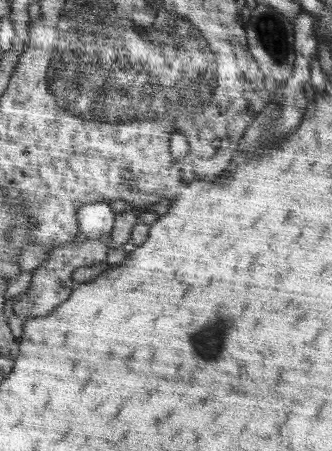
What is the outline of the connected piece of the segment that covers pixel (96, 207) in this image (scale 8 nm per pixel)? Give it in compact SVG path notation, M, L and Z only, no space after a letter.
M106 201L81 206L77 218L82 235L92 239L92 236L108 236L114 224L114 212Z

